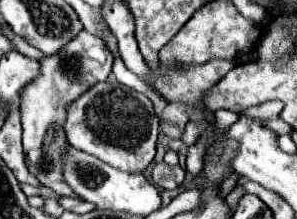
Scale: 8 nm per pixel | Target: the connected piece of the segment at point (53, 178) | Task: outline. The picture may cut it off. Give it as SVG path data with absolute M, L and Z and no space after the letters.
M85 30L77 36L77 40L65 46L65 52L57 56L47 56L41 60L41 76L21 92L21 124L23 124L23 150L27 158L29 172L47 188L53 188L61 196L75 196L71 188L61 180L61 154L59 146L65 144L65 104L75 100L85 88L91 88L97 82L103 82L111 74L113 56L105 48L105 44L87 34Z

